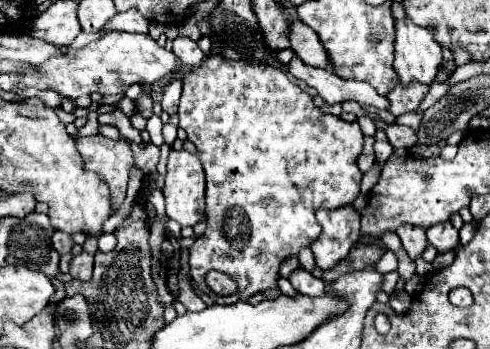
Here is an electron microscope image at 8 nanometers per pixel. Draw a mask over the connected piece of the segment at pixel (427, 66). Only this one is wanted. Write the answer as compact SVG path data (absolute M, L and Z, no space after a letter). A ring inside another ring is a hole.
M396 22L396 60L394 68L402 86L410 82L432 84L442 66L442 48L436 46L432 30L424 30L414 22Z

